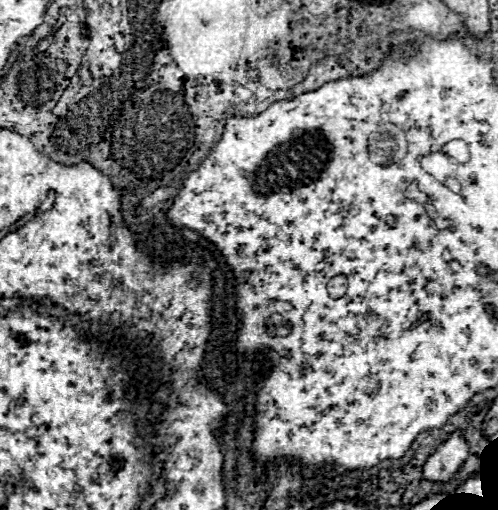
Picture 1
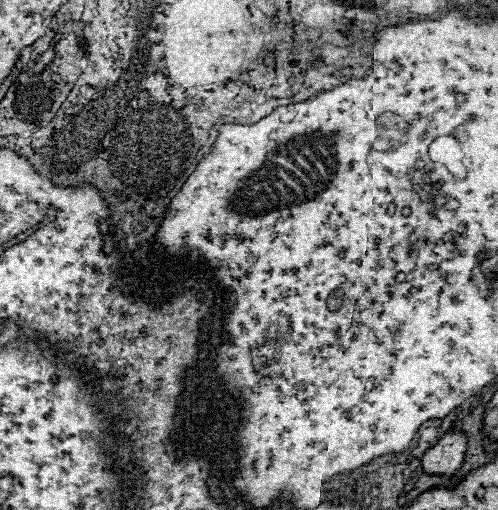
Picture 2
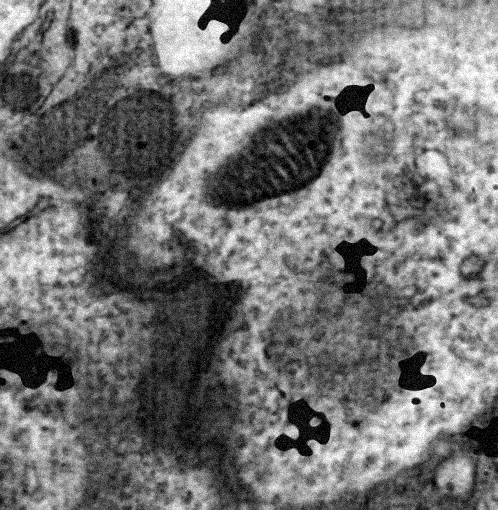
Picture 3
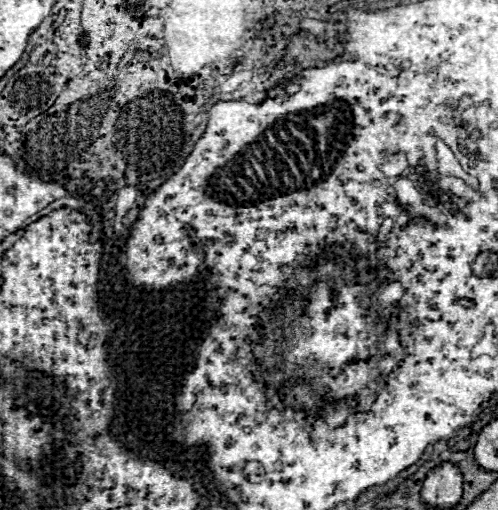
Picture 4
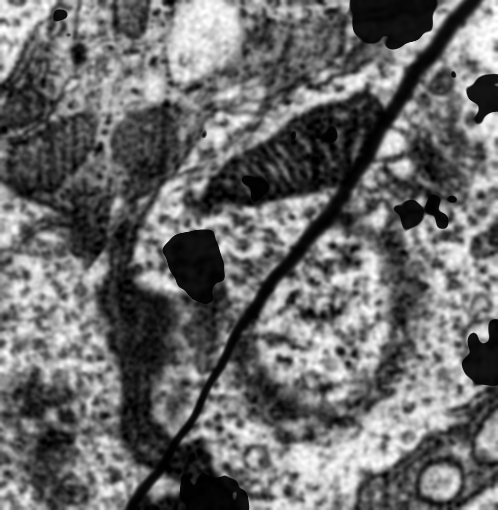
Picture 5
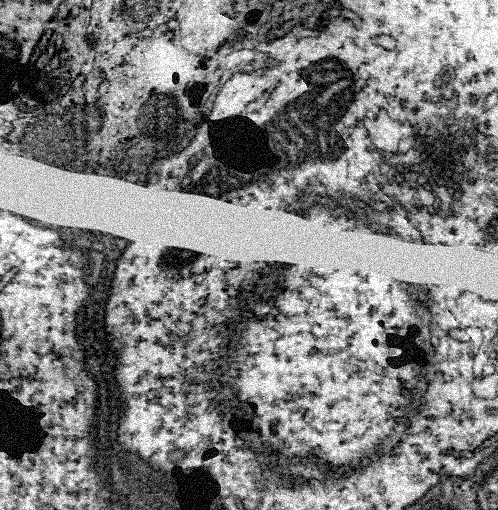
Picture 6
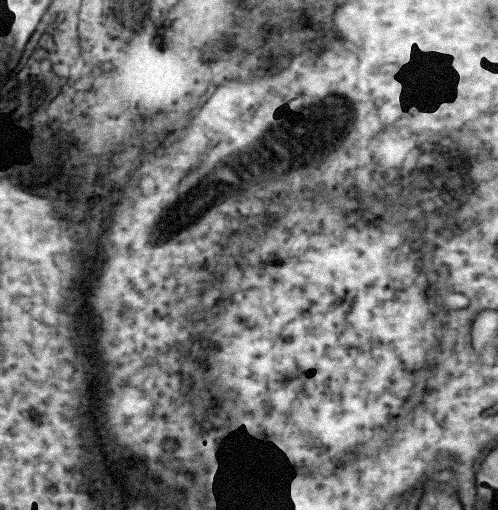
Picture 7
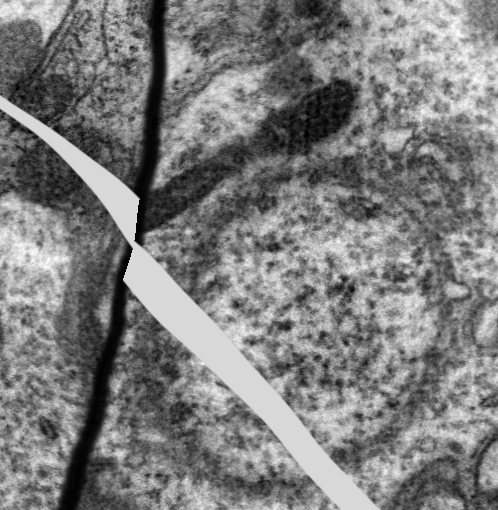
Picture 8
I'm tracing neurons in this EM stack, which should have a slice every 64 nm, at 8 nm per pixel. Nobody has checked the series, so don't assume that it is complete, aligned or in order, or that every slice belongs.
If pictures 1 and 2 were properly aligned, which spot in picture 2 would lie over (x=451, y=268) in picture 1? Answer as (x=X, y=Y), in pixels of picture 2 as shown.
(x=452, y=255)

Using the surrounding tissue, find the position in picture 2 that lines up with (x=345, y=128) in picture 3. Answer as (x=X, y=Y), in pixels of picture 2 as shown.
(x=356, y=140)

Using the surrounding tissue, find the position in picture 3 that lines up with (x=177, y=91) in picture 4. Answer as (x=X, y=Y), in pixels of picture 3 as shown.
(x=165, y=92)

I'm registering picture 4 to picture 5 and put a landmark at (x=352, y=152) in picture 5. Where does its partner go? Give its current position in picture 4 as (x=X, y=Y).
(x=325, y=151)

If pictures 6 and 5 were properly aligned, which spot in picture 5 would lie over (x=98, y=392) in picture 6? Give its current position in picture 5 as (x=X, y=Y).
(x=114, y=368)

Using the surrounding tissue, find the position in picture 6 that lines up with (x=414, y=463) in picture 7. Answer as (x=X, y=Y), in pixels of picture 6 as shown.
(x=418, y=488)

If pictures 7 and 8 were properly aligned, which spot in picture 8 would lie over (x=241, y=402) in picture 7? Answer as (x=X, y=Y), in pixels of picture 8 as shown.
(x=213, y=408)

